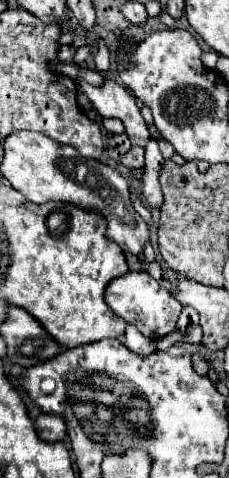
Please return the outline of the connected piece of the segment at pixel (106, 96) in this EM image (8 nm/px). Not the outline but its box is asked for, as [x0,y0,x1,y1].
[76,79,150,147]

